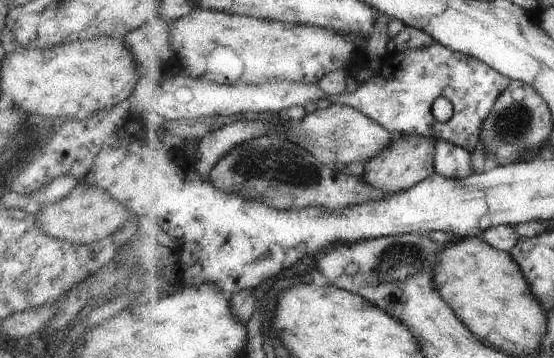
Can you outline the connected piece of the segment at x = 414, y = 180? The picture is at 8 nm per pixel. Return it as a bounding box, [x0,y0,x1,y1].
[363,134,437,195]

